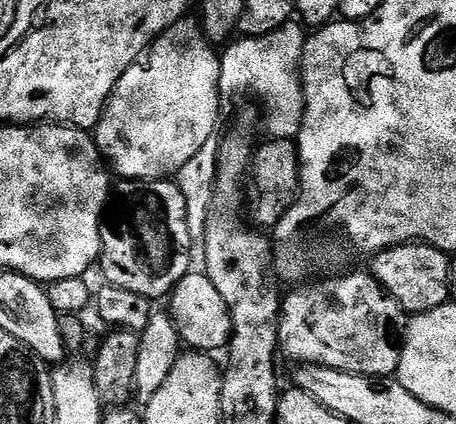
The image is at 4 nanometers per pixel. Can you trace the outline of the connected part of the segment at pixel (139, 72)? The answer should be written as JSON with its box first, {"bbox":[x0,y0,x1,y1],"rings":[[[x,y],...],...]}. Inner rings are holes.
{"bbox":[93,16,221,180],"rings":[[[188,16],[180,19],[179,22],[173,23],[161,37],[156,38],[147,47],[147,52],[141,55],[127,69],[125,76],[121,76],[121,80],[117,80],[117,84],[111,93],[111,99],[108,100],[107,106],[103,110],[103,118],[93,131],[93,137],[99,147],[100,155],[109,163],[112,171],[115,169],[119,173],[118,177],[120,179],[163,180],[168,176],[178,175],[179,170],[185,168],[185,164],[189,164],[189,160],[193,160],[193,156],[197,156],[197,152],[201,152],[201,148],[205,148],[205,144],[216,137],[215,125],[219,122],[219,97],[221,97],[221,91],[219,89],[219,63],[221,58],[217,50],[215,54],[215,50],[216,47],[213,43],[203,35],[202,25],[194,17]]]}

